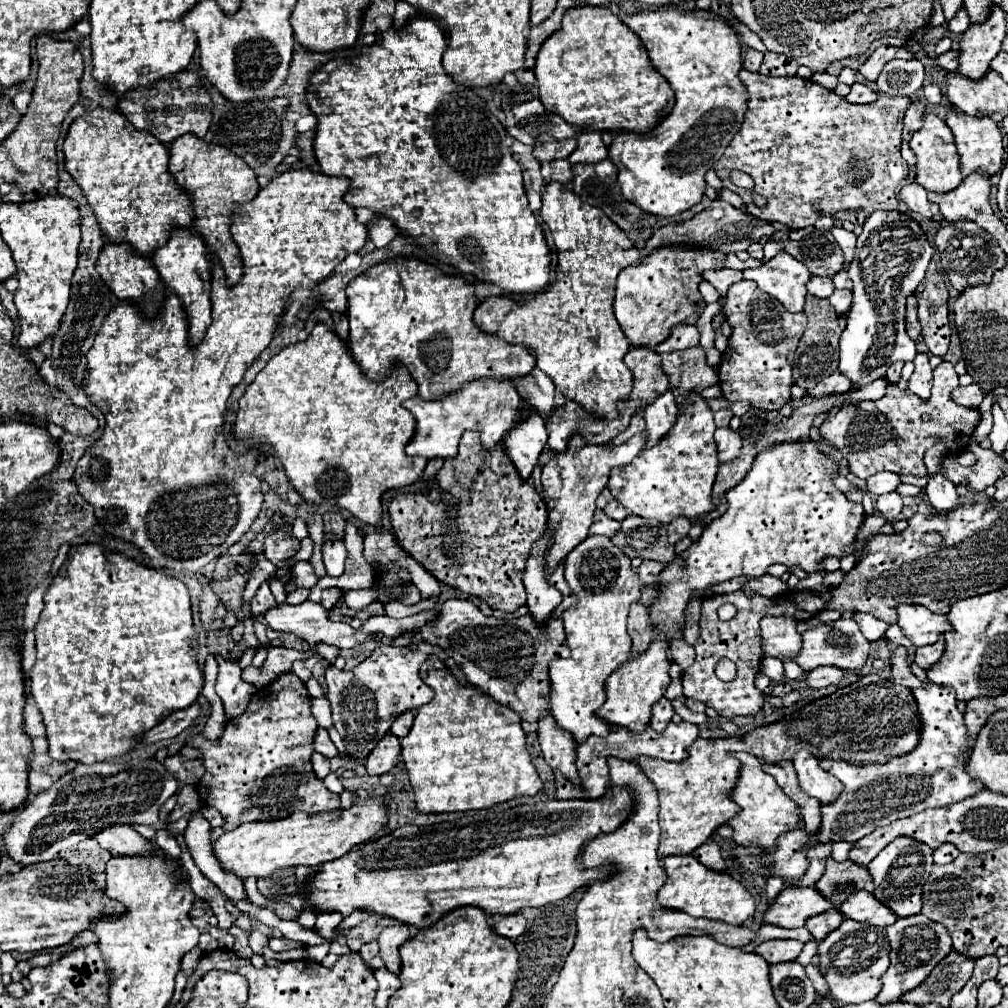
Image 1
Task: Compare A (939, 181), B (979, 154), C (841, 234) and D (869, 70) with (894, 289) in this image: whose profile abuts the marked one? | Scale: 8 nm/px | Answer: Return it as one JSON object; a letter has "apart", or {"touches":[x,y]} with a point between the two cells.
{"A":"apart","B":"apart","C":{"touches":[853,252]},"D":"apart"}

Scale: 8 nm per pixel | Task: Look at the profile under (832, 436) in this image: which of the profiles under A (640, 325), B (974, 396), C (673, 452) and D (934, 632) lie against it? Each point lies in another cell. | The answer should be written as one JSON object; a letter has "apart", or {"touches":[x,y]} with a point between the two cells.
{"A":"apart","B":{"touches":[958,402]},"C":"apart","D":"apart"}

